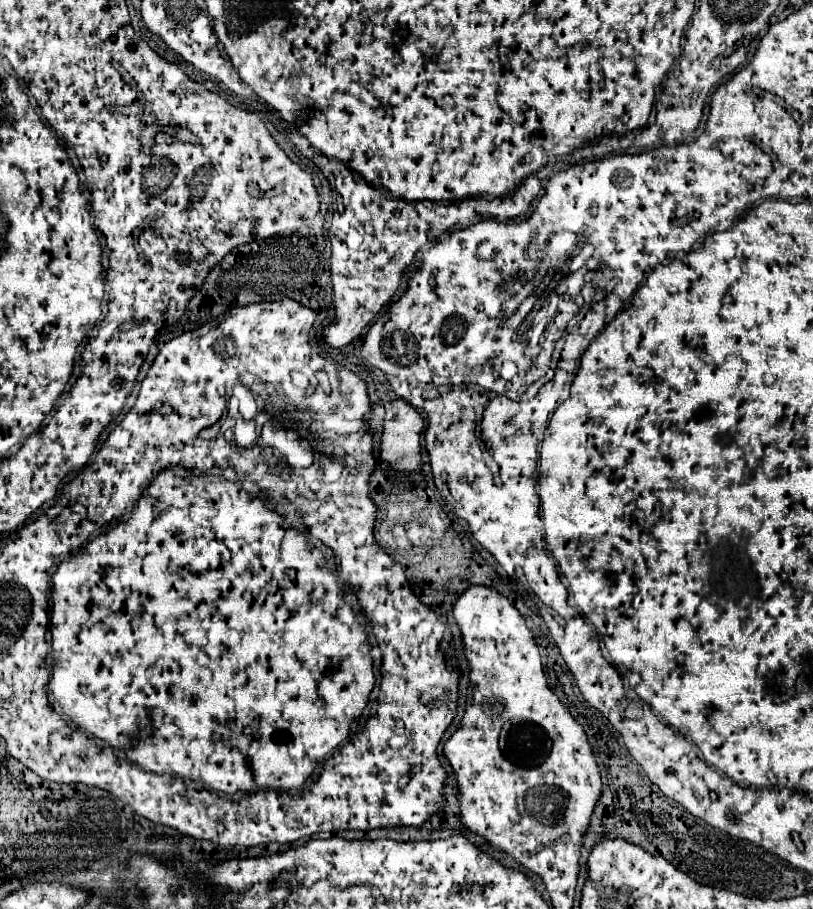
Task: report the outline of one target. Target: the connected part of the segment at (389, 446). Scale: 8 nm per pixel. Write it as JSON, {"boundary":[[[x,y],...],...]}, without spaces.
{"boundary":[[[404,400],[386,402],[384,430],[380,442],[380,458],[386,460],[392,470],[414,474],[420,470],[420,436],[424,430],[422,414],[408,406]]]}

